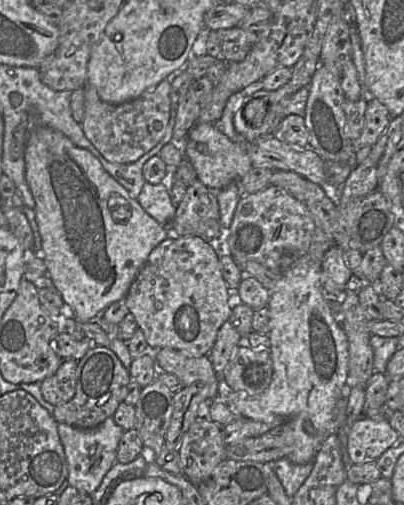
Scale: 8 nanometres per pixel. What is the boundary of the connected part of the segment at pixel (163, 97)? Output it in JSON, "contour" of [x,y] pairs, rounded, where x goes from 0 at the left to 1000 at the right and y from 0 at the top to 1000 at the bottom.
{"contour":[[[401,158],[347,190],[300,206],[275,206],[248,196],[235,172],[208,172],[208,234],[200,251],[210,271],[280,325],[334,321],[381,293],[403,273],[421,234],[423,160]]]}

